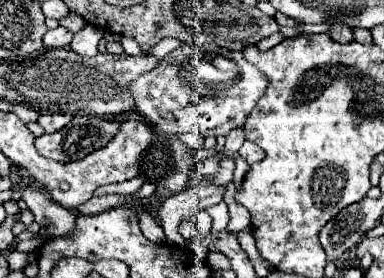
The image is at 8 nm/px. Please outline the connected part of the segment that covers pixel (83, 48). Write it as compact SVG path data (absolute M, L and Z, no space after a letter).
M87 23L81 31L77 31L77 33L73 35L71 49L73 49L75 53L79 53L79 55L93 57L93 55L99 53L99 51L97 51L97 45L99 45L101 37L103 37L103 31Z

